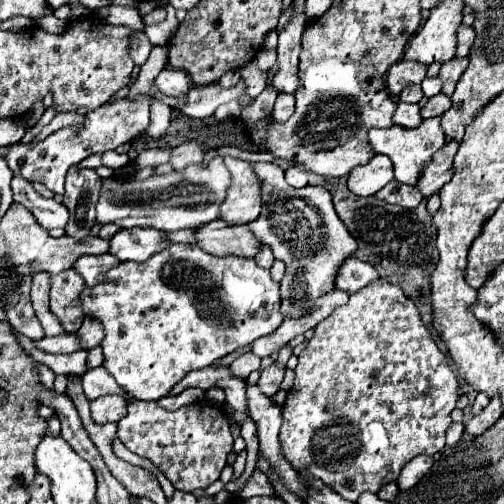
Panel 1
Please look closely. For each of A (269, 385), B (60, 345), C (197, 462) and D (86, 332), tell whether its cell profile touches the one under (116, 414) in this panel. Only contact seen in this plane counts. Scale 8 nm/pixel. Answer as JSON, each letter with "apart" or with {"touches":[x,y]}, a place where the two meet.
{"A":"apart","B":"apart","C":{"touches":[126,413]},"D":"apart"}

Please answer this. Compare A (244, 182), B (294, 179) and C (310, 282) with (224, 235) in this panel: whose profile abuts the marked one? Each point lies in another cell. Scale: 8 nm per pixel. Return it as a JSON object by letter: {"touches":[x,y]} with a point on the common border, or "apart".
{"A":{"touches":[233,223]},"B":"apart","C":{"touches":[255,235]}}

